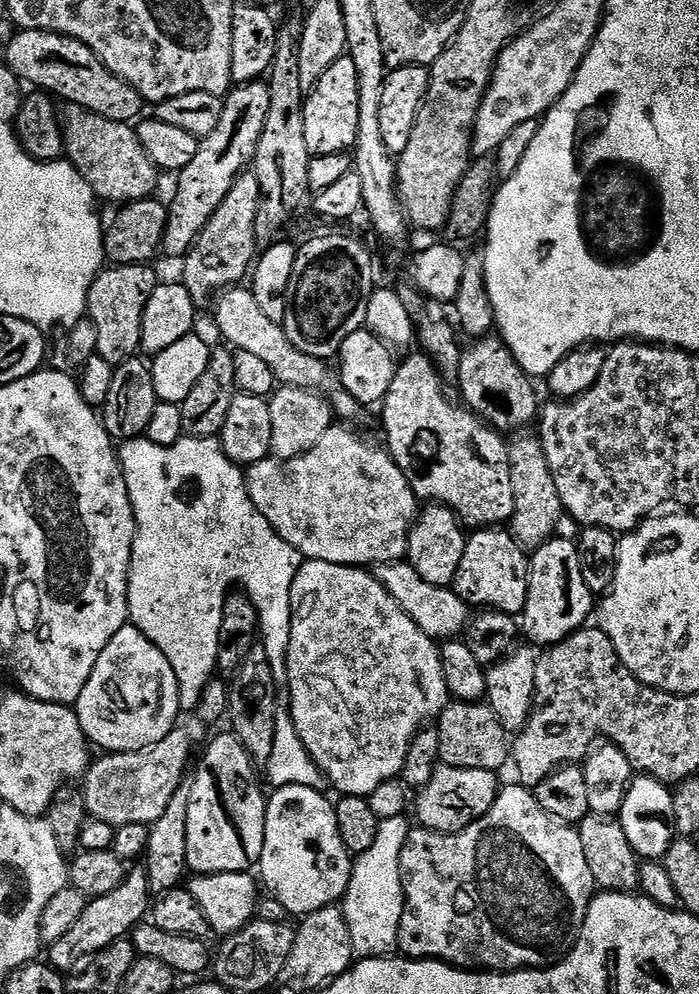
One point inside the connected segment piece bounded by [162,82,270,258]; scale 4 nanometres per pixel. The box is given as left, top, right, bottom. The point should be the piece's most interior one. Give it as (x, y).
(231, 147)

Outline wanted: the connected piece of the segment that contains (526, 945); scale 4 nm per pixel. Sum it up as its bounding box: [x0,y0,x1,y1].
[397,782,598,972]

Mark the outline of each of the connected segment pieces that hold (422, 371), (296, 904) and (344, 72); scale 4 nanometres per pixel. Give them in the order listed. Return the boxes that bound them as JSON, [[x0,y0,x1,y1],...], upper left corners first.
[[382,354,514,530],[258,786,354,918],[304,54,358,156]]

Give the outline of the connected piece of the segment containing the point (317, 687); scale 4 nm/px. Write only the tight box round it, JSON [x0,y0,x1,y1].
[286,560,450,797]

